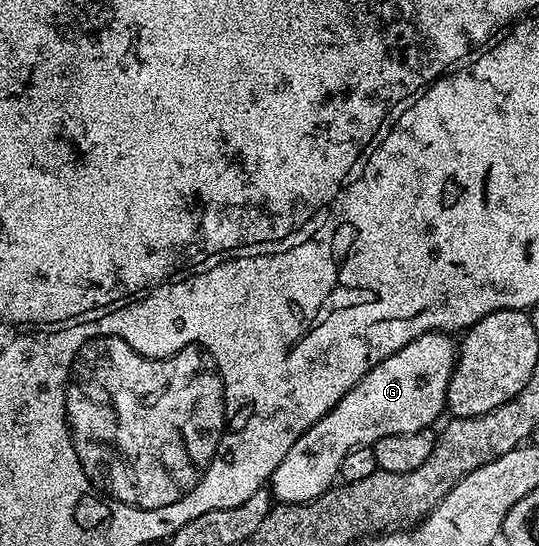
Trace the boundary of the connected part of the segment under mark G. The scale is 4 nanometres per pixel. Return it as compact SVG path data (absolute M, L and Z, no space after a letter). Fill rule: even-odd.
M430 331L386 357L386 361L374 365L326 417L310 425L310 429L290 445L290 453L282 457L270 480L273 500L276 503L314 501L337 482L342 457L346 457L350 449L371 447L382 437L431 428L432 422L446 411L448 382L456 367L458 350L452 339L451 334Z

